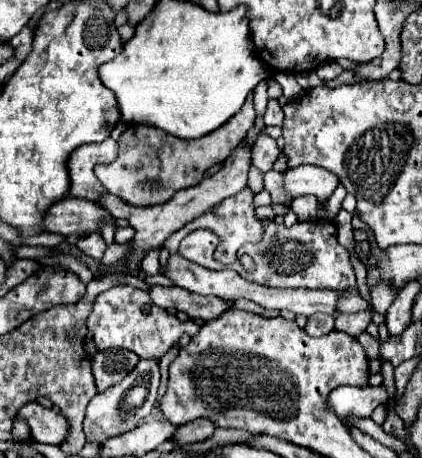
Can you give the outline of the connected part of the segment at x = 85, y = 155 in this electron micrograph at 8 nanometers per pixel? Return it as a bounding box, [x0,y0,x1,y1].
[68,137,118,205]

